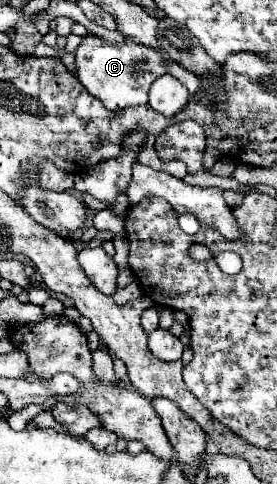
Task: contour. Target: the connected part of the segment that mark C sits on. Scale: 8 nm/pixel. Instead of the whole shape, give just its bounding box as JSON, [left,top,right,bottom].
[75,36,207,110]

